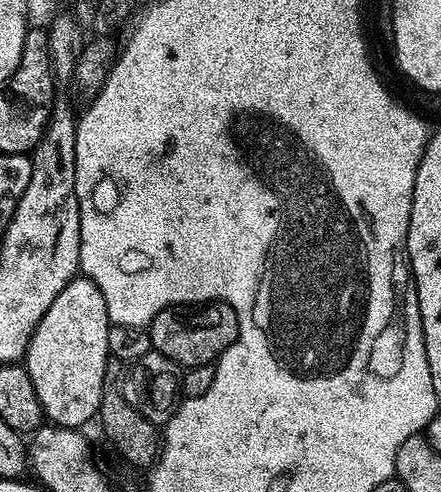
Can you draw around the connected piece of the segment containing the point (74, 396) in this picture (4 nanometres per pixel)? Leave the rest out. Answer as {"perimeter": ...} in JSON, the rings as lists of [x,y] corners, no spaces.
{"perimeter":[[[86,278],[70,280],[65,286],[65,290],[61,290],[61,294],[57,294],[53,306],[49,306],[49,310],[45,310],[45,318],[41,318],[27,347],[25,367],[33,382],[33,390],[43,407],[44,417],[50,423],[60,428],[79,430],[84,427],[82,424],[96,419],[109,355],[107,347],[109,346],[111,325],[111,319],[107,317],[105,310],[105,298],[101,298],[101,290],[97,290],[97,286],[92,280]]]}

